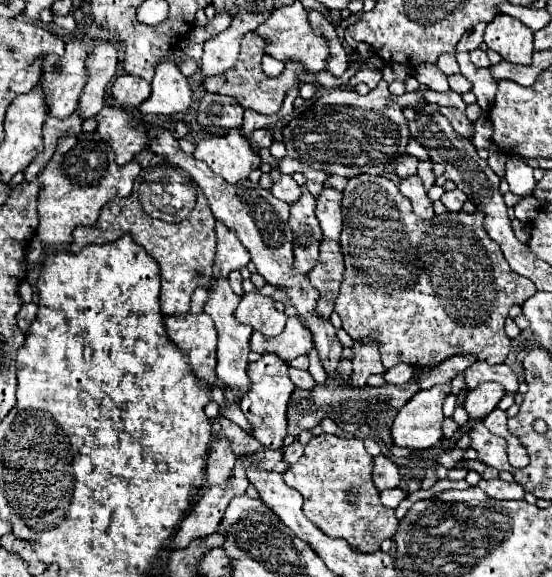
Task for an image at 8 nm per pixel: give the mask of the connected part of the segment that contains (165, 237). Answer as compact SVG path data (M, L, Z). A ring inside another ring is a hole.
M138 181L134 191L126 199L110 199L102 211L98 221L92 227L76 227L74 241L70 245L72 251L80 251L88 243L108 243L118 239L120 235L132 235L138 245L146 249L160 265L162 275L162 289L160 289L160 307L162 313L188 313L190 311L190 297L194 289L210 285L212 279L212 265L214 265L214 251L216 251L216 235L214 235L214 215L208 207L208 201L202 191L198 191L198 201L192 209L192 217L186 217L180 223L164 223L160 219L150 217L138 199Z

